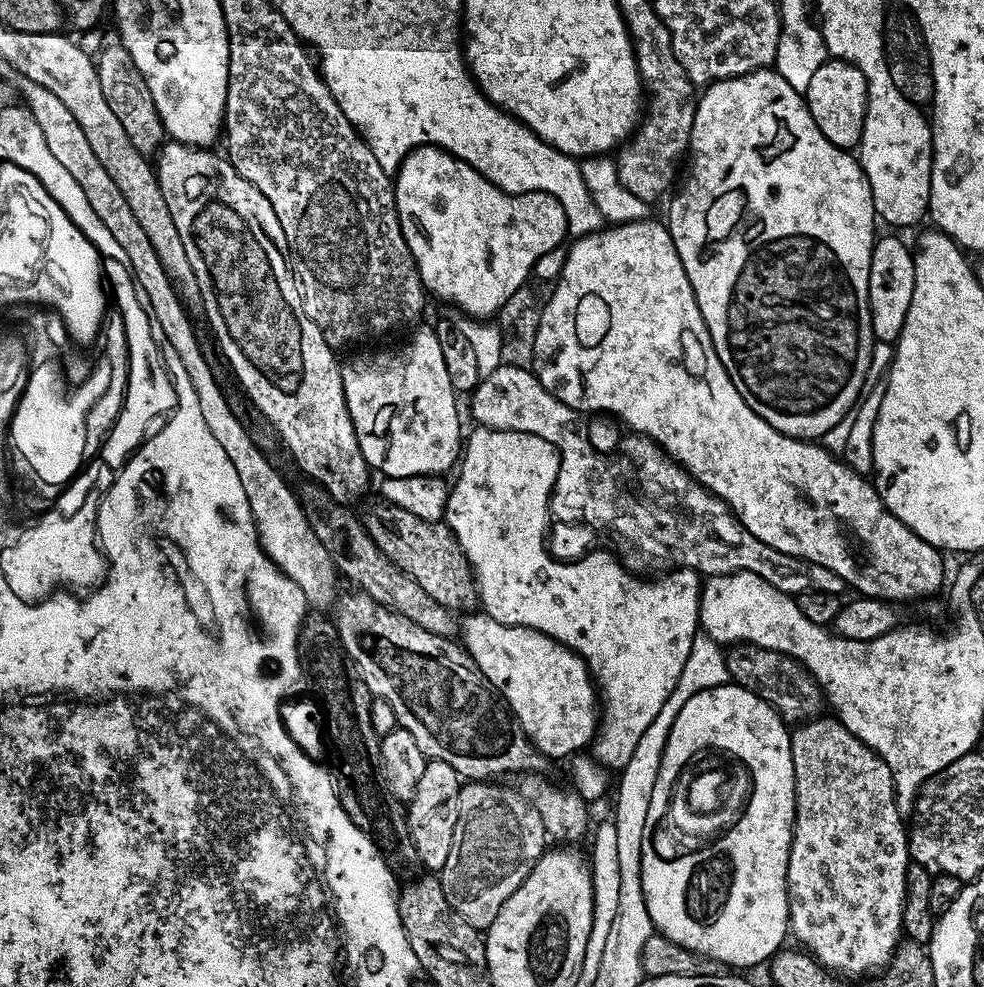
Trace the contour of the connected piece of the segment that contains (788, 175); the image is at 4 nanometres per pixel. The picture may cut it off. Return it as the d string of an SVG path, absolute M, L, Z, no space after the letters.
M759 68L759 70L750 74L742 74L741 76L726 78L725 80L716 80L713 84L707 85L699 93L696 101L694 126L690 130L688 152L690 153L690 160L692 156L692 169L688 172L688 181L684 185L682 185L683 183L679 185L679 188L681 187L680 193L668 204L666 227L670 238L674 242L674 246L678 250L678 258L682 258L682 266L686 270L686 278L690 278L690 286L694 290L694 298L698 302L698 310L706 322L710 338L714 342L714 350L718 354L722 366L726 366L726 374L730 374L730 382L734 382L738 394L742 394L746 406L750 410L754 410L754 414L758 414L766 422L770 422L773 433L780 436L793 436L795 440L815 441L817 438L820 438L816 436L824 436L832 427L837 427L840 424L842 414L846 414L846 410L850 410L860 400L862 382L869 379L870 373L868 373L868 367L873 367L874 364L872 359L874 337L872 334L872 319L868 309L868 271L872 261L872 248L878 239L878 231L876 232L878 217L876 207L872 201L872 195L870 194L870 182L866 178L864 167L860 165L860 161L855 155L852 157L853 153L851 151L834 146L834 142L830 142L826 138L826 134L822 134L822 130L818 130L818 126L810 114L808 103L804 101L803 95L796 92L794 86L790 86L790 82L786 82L786 78L782 78L782 74L772 68Z

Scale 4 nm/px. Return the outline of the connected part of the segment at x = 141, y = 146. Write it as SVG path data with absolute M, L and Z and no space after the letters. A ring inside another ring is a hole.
M119 42L109 43L102 47L95 57L98 82L102 82L102 94L106 94L106 102L110 110L114 110L118 122L122 122L122 130L126 130L126 138L134 142L134 146L145 154L159 153L166 140L164 124L160 121L158 110L154 106L154 98L150 98L150 86L146 86L146 78L134 66L134 58L124 45Z

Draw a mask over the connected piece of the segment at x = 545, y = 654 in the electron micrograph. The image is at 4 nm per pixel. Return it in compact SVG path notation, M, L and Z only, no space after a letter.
M486 614L476 615L463 617L463 647L471 654L473 662L479 666L485 678L504 697L505 704L512 709L512 715L516 723L522 726L526 738L530 738L535 748L549 758L571 758L577 752L587 749L598 731L598 689L584 658L553 636L547 636L533 628L518 628L494 622L494 618Z

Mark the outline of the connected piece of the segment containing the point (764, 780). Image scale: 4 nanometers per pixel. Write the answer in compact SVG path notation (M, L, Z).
M729 682L727 684L714 686L712 689L702 690L701 693L695 694L690 698L686 706L683 706L682 710L678 711L678 716L674 718L674 724L673 728L670 730L669 738L672 742L677 742L677 740L692 740L693 749L696 750L722 746L724 748L732 748L732 752L740 752L740 756L744 756L744 760L748 760L748 764L752 764L752 768L756 772L756 796L752 799L752 808L748 808L748 816L744 816L744 820L740 820L740 828L736 828L736 832L732 832L732 836L728 836L728 840L720 840L720 844L716 844L716 848L711 848L708 852L700 852L700 856L688 856L688 860L680 860L680 864L660 864L660 860L656 860L656 856L652 856L652 848L642 848L642 890L646 898L646 908L650 910L652 927L659 935L666 937L670 942L676 943L678 946L684 947L688 951L694 951L698 955L706 955L709 956L710 959L716 959L722 963L723 966L727 966L732 970L740 970L736 968L752 968L755 964L762 963L763 960L764 963L771 961L772 957L775 956L777 952L781 951L783 944L780 943L783 942L784 935L787 937L790 932L790 925L788 923L788 859L790 858L790 846L792 845L792 823L796 821L796 791L794 790L794 762L792 761L792 738L789 725L781 720L775 708L773 708L771 704L767 704L758 694L754 694L750 690L740 687L740 685L735 682Z

